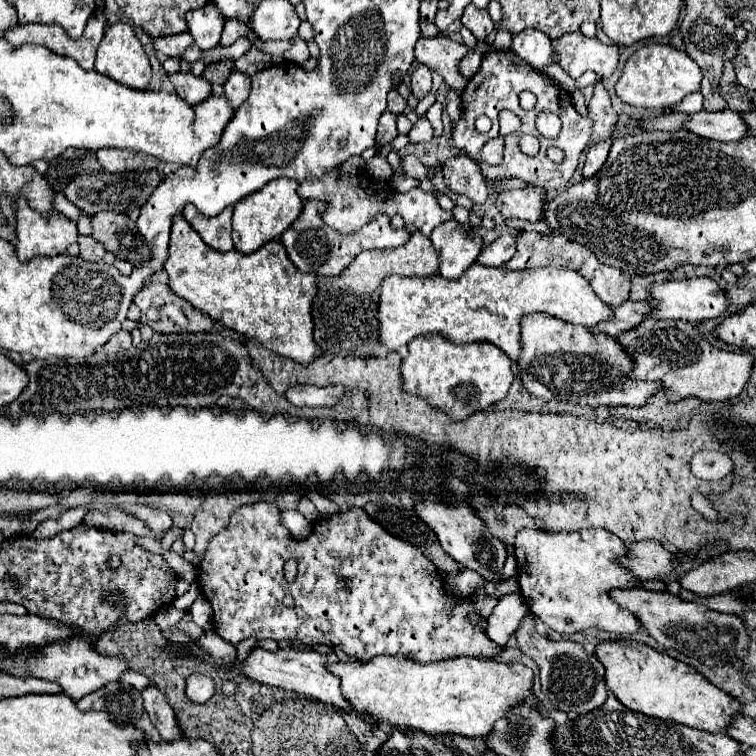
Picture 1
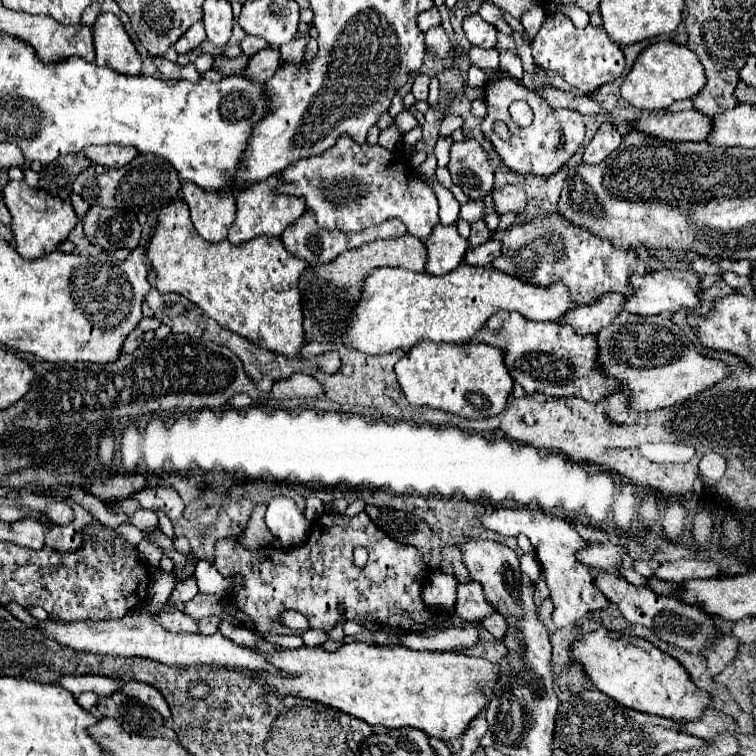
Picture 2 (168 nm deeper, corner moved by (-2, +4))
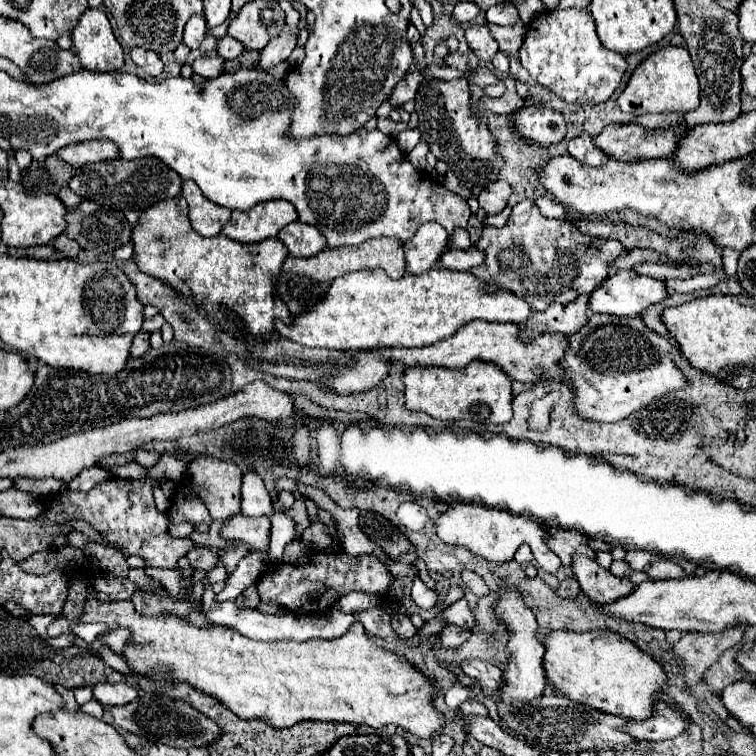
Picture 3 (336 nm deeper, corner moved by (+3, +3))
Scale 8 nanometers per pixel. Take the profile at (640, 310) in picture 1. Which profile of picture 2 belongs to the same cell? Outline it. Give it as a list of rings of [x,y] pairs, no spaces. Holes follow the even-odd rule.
[[[604,294],[594,304],[586,304],[586,306],[578,306],[576,310],[570,310],[564,316],[564,322],[570,324],[580,336],[596,334],[598,330],[614,322],[614,314],[622,312],[622,300],[626,300],[626,296],[622,294]]]

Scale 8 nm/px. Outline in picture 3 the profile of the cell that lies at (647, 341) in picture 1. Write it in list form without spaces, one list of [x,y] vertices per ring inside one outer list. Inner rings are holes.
[[[589,313],[585,327],[569,337],[569,349],[559,363],[571,385],[575,411],[587,421],[621,421],[653,399],[685,387],[685,377],[671,361],[669,341],[649,331],[639,317]]]

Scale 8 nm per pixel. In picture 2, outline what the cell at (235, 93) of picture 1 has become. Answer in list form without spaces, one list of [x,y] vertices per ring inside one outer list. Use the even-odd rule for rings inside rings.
[[[266,48],[266,50],[260,50],[256,56],[250,58],[242,76],[250,78],[250,82],[260,82],[262,84],[276,72],[276,68],[280,64],[282,64],[280,50],[278,48]]]

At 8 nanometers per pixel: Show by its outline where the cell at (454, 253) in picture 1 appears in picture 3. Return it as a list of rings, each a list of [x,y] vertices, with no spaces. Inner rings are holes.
[[[425,223],[417,229],[417,235],[405,243],[405,269],[407,273],[419,275],[437,263],[441,253],[447,249],[447,231],[439,223]]]

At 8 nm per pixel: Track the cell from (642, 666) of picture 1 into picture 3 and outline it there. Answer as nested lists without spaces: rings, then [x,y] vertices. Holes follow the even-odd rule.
[[[607,629],[587,633],[553,631],[545,637],[543,645],[543,667],[549,685],[553,685],[553,689],[563,697],[609,715],[637,721],[647,719],[657,693],[667,683],[663,667],[657,661],[645,655],[629,639]]]

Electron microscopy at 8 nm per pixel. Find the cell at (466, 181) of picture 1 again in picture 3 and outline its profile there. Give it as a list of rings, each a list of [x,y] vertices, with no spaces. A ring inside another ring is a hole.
[[[465,77],[453,81],[423,79],[415,95],[415,111],[419,115],[421,137],[431,147],[431,153],[447,163],[443,185],[461,199],[477,197],[485,183],[493,183],[497,179],[505,163],[497,153],[497,141],[493,133],[489,131],[487,123],[471,111],[469,99],[471,91]]]

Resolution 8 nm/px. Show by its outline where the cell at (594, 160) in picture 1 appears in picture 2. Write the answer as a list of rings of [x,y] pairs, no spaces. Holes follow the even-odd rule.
[[[602,122],[592,142],[584,148],[584,164],[600,164],[610,152],[618,148],[622,142],[622,136],[616,132],[616,128],[610,122]]]

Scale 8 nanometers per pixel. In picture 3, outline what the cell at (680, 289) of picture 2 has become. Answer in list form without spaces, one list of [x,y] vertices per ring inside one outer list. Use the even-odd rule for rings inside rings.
[[[633,269],[617,271],[609,275],[589,295],[589,311],[607,313],[619,317],[637,317],[649,305],[655,305],[667,297],[665,283],[653,277],[637,275]]]

